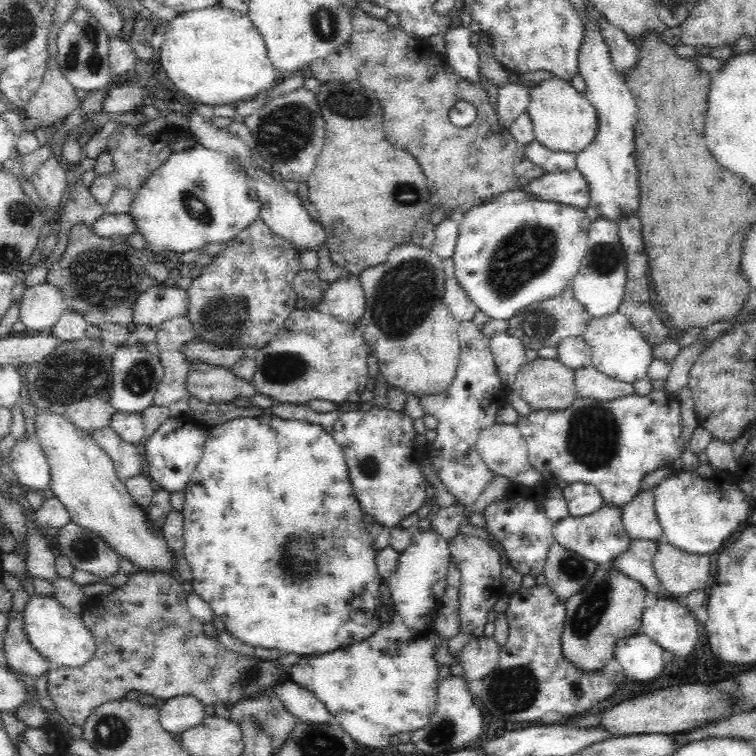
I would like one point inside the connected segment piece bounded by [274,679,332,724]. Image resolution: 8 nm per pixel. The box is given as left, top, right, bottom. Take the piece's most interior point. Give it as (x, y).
(297, 700)

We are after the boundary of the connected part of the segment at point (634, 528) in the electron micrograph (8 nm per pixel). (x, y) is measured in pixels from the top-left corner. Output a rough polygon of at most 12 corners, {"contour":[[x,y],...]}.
{"contour":[[654,487],[622,510],[631,540],[662,542]]}

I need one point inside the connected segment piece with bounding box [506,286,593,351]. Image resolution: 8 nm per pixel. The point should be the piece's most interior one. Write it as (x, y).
(546, 323)

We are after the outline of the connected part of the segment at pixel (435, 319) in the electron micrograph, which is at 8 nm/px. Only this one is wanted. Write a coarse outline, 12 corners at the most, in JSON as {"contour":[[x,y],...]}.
{"contour":[[434,251],[357,275],[358,327],[389,387],[445,391],[459,322]]}

